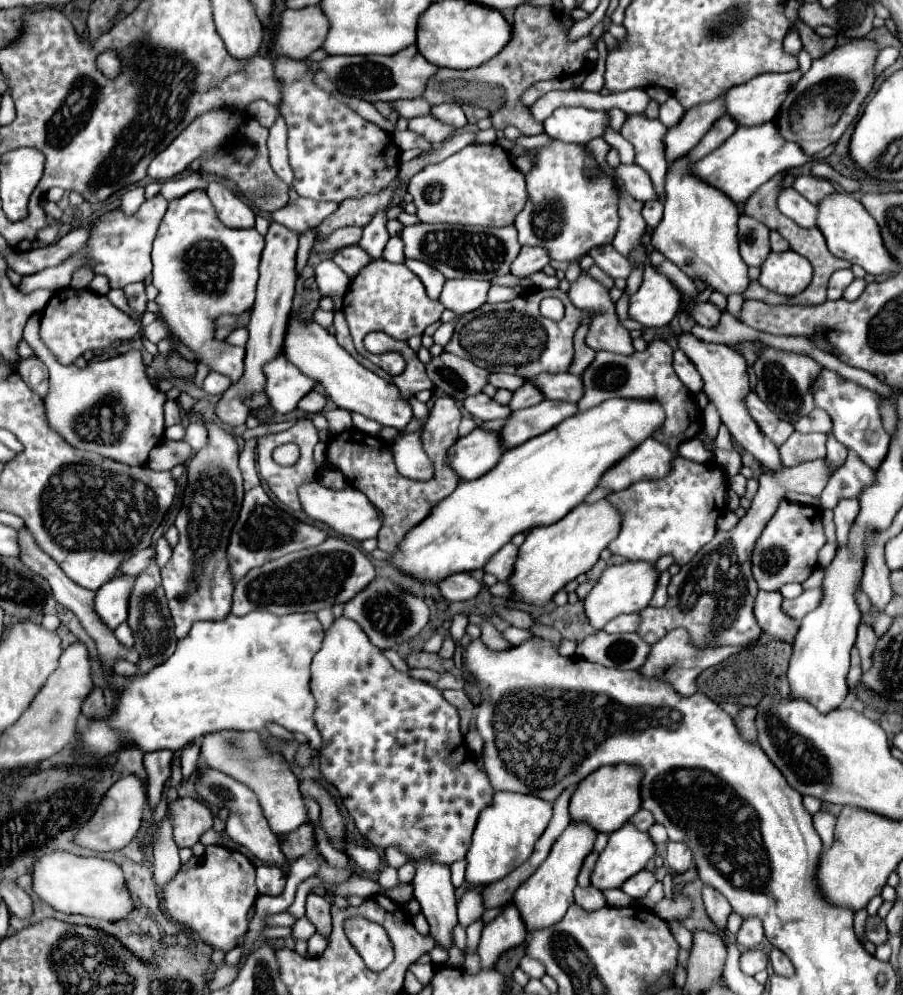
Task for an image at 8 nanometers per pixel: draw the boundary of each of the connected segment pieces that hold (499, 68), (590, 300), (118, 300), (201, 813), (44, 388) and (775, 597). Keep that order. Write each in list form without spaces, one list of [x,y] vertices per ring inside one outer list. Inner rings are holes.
[[[521,5],[515,9],[515,21],[513,21],[513,33],[509,43],[499,51],[493,61],[487,61],[475,69],[439,69],[425,93],[423,99],[427,99],[431,105],[439,103],[457,103],[463,107],[469,123],[473,125],[481,117],[491,117],[495,129],[503,129],[509,123],[521,129],[523,135],[539,135],[543,133],[543,123],[533,121],[529,109],[521,105],[519,97],[529,85],[553,79],[553,77],[571,77],[581,71],[585,61],[585,51],[593,47],[591,37],[581,37],[575,43],[567,41],[567,29],[559,27],[553,17],[557,15],[551,7],[531,7]],[[509,101],[513,107],[509,107]]]
[[[585,273],[575,281],[571,283],[571,289],[569,289],[569,297],[573,301],[573,305],[581,311],[591,311],[593,313],[593,319],[589,323],[589,331],[587,331],[587,339],[585,343],[595,349],[595,351],[611,351],[611,353],[619,353],[619,355],[633,355],[635,349],[633,349],[633,343],[631,343],[631,337],[629,337],[629,331],[621,325],[617,313],[615,313],[615,305],[609,297],[609,291],[595,279],[587,277]]]
[[[112,288],[106,296],[113,305],[121,309],[123,312],[127,313],[132,318],[139,320],[142,318],[142,315],[139,315],[137,312],[133,311],[122,289]]]
[[[179,799],[171,805],[173,837],[179,847],[193,847],[199,835],[213,826],[209,807],[197,799]]]
[[[37,357],[23,359],[17,365],[17,373],[23,377],[23,381],[29,385],[31,391],[41,395],[43,399],[47,397],[47,391],[49,391],[49,373],[47,373],[47,367],[45,367],[45,363],[41,359],[37,359]]]
[[[759,591],[755,601],[755,617],[761,629],[785,643],[793,643],[799,623],[783,611],[783,597],[779,591]]]

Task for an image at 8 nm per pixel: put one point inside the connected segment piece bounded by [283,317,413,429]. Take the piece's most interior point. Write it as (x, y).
(308, 346)

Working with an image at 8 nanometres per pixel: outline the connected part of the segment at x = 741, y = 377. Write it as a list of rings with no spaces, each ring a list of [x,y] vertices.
[[[683,333],[679,337],[679,349],[683,349],[691,361],[695,363],[697,371],[703,377],[703,393],[709,397],[709,401],[719,409],[721,421],[727,425],[731,437],[749,453],[755,455],[757,461],[761,461],[761,465],[765,465],[769,471],[781,471],[783,463],[779,457],[779,451],[775,447],[775,443],[765,437],[765,433],[761,433],[759,425],[753,421],[753,417],[747,411],[745,405],[745,397],[749,395],[751,387],[749,387],[749,375],[747,375],[747,361],[733,351],[729,345],[719,345],[719,343],[703,343],[699,339],[695,339],[691,333]]]

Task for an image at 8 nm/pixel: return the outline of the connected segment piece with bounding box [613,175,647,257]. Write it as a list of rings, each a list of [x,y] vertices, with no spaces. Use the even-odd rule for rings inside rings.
[[[613,175],[613,181],[615,181],[615,191],[619,195],[619,231],[613,239],[613,247],[621,253],[621,255],[629,255],[631,247],[633,245],[639,245],[639,239],[641,239],[641,233],[645,231],[645,219],[641,215],[641,209],[643,209],[643,201],[637,201],[633,199],[627,189],[623,187],[623,181],[619,175]]]

